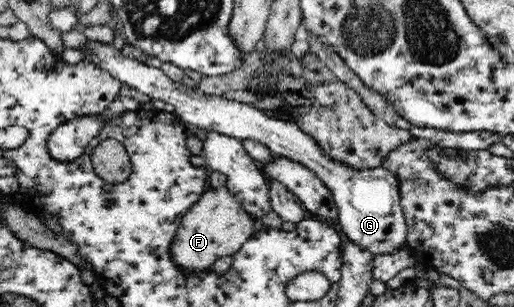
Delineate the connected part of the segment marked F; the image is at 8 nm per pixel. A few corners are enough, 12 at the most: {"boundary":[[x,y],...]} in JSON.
{"boundary":[[226,186],[182,217],[172,260],[205,271],[233,256],[256,220]]}

